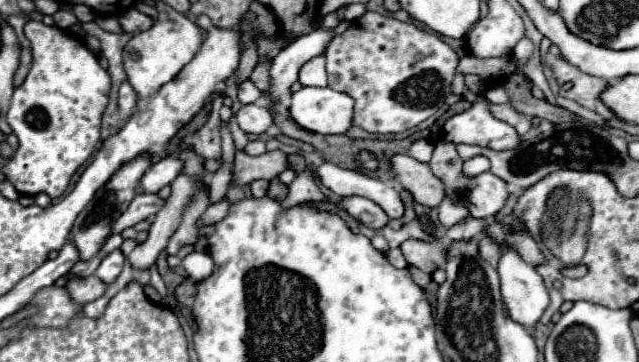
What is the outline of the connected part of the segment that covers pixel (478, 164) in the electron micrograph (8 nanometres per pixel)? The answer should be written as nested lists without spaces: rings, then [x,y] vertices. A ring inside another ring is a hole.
[[[486,156],[468,158],[468,160],[464,160],[464,166],[462,166],[462,172],[464,172],[464,176],[468,176],[468,178],[474,178],[474,176],[486,172],[486,170],[490,170],[490,162],[488,162]]]

